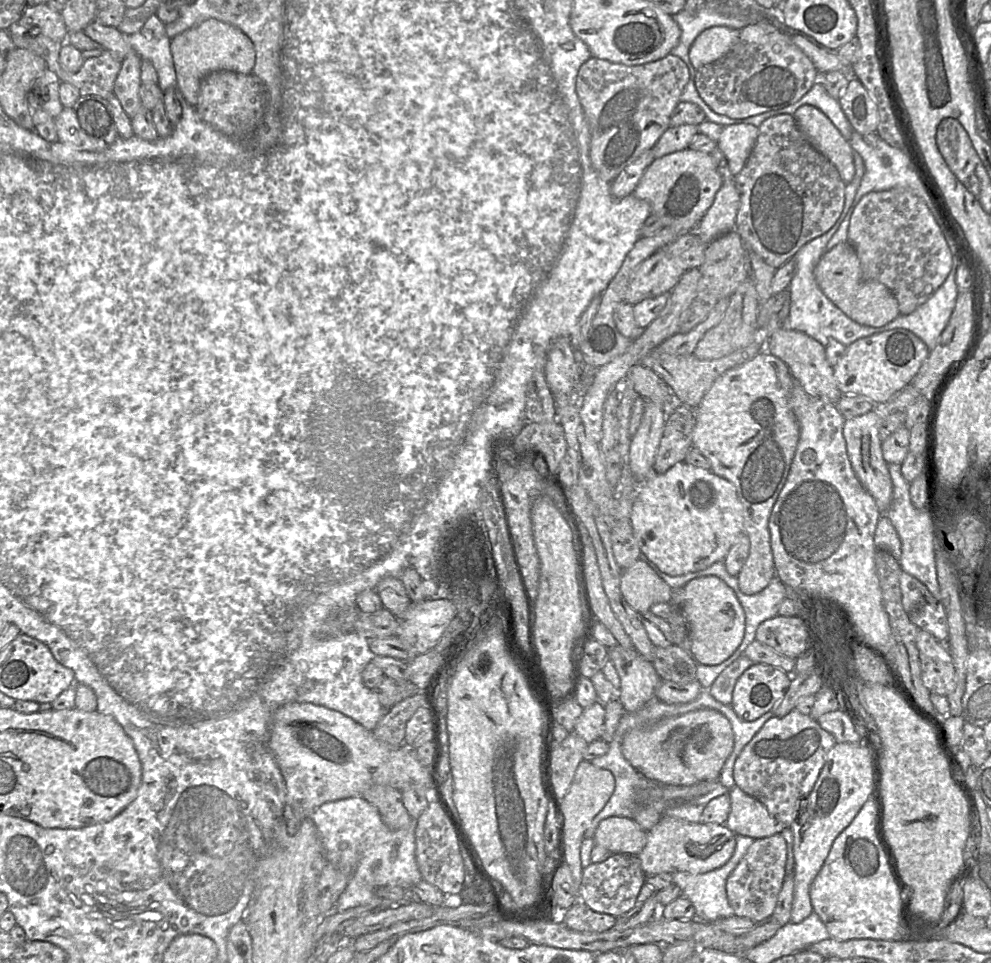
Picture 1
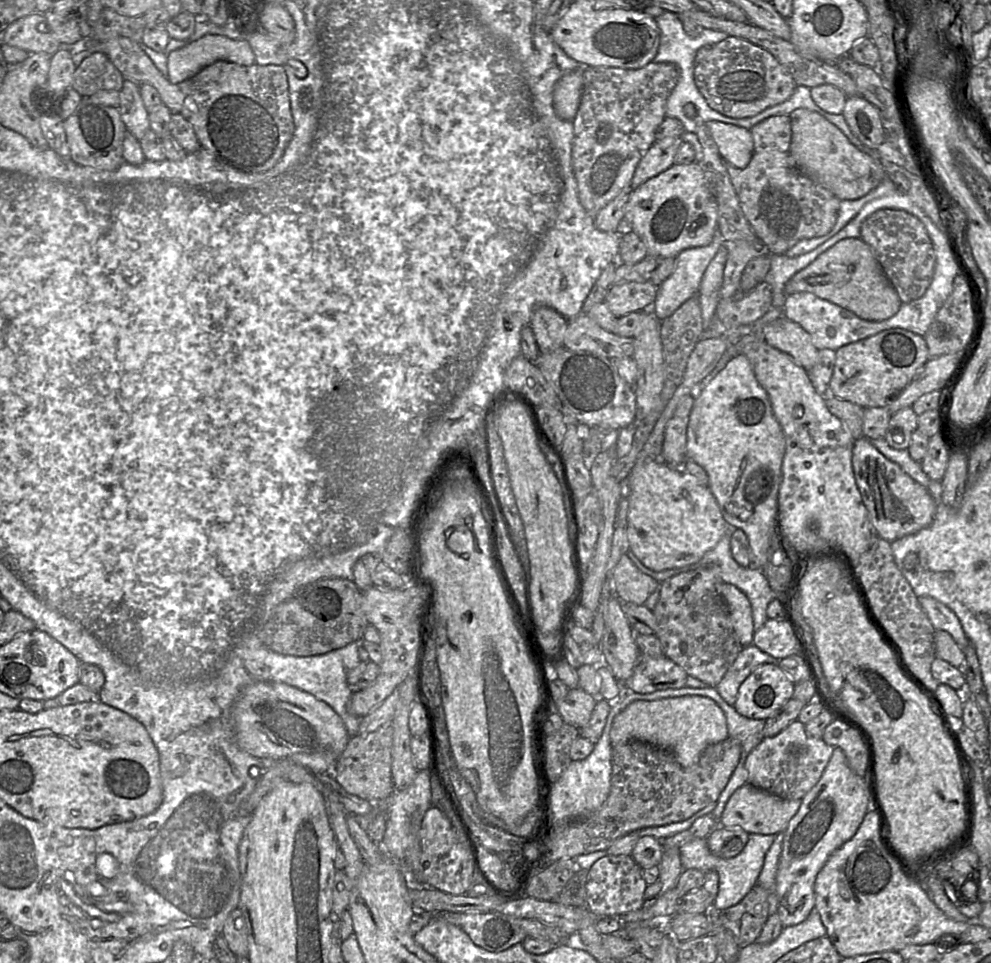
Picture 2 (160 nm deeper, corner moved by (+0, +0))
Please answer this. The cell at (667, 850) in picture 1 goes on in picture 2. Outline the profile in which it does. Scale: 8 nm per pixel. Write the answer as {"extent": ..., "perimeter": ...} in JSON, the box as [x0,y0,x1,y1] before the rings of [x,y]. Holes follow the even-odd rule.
{"extent":[706,826,749,859],"perimeter":[[[719,826],[706,837],[706,841],[713,855],[730,859],[741,853],[748,842],[749,835],[741,828]]]}

